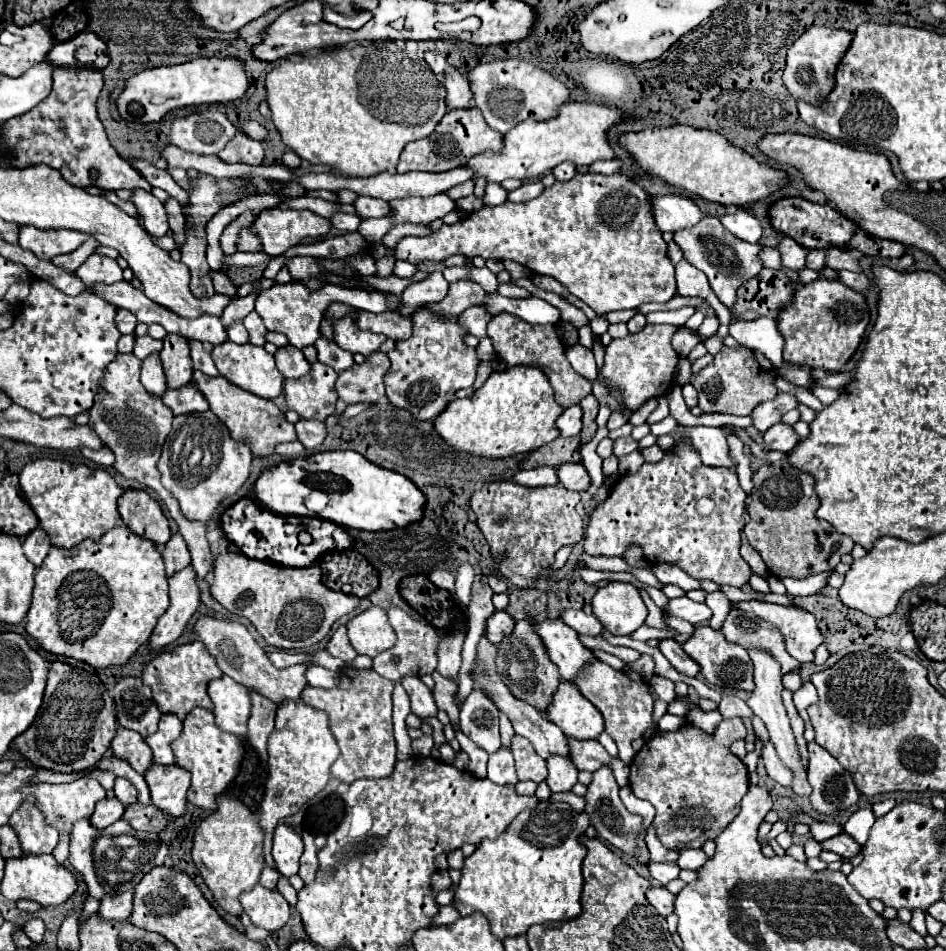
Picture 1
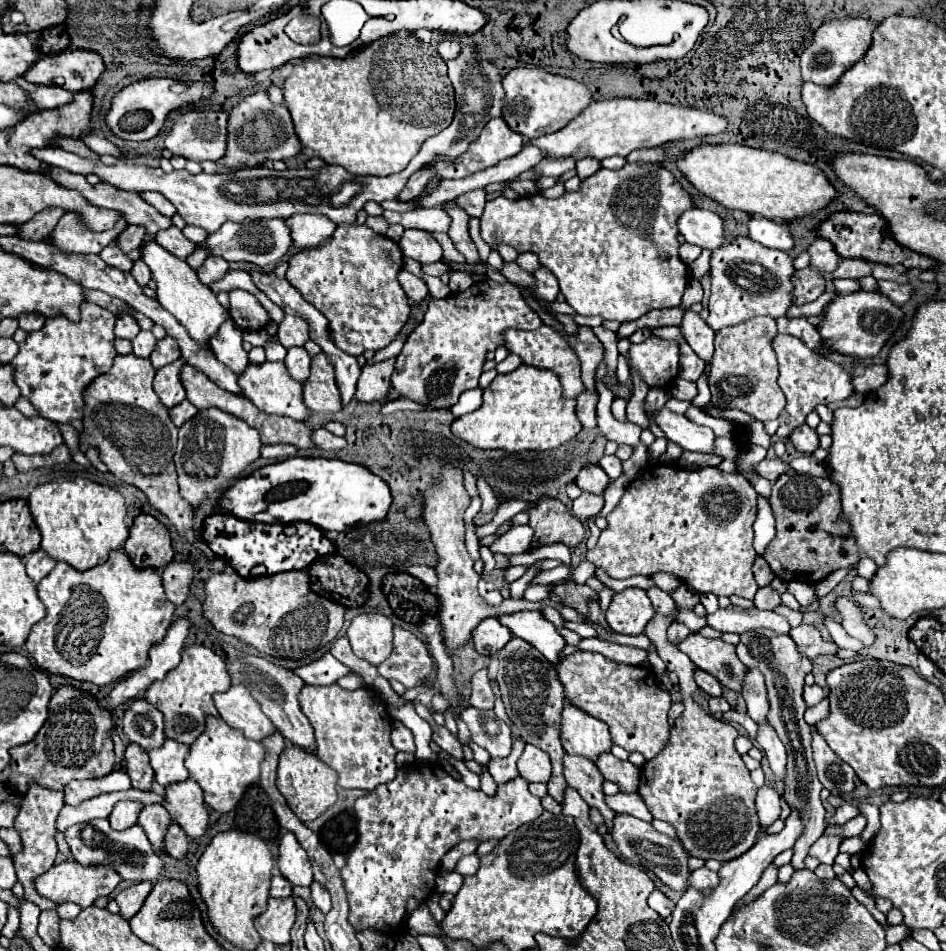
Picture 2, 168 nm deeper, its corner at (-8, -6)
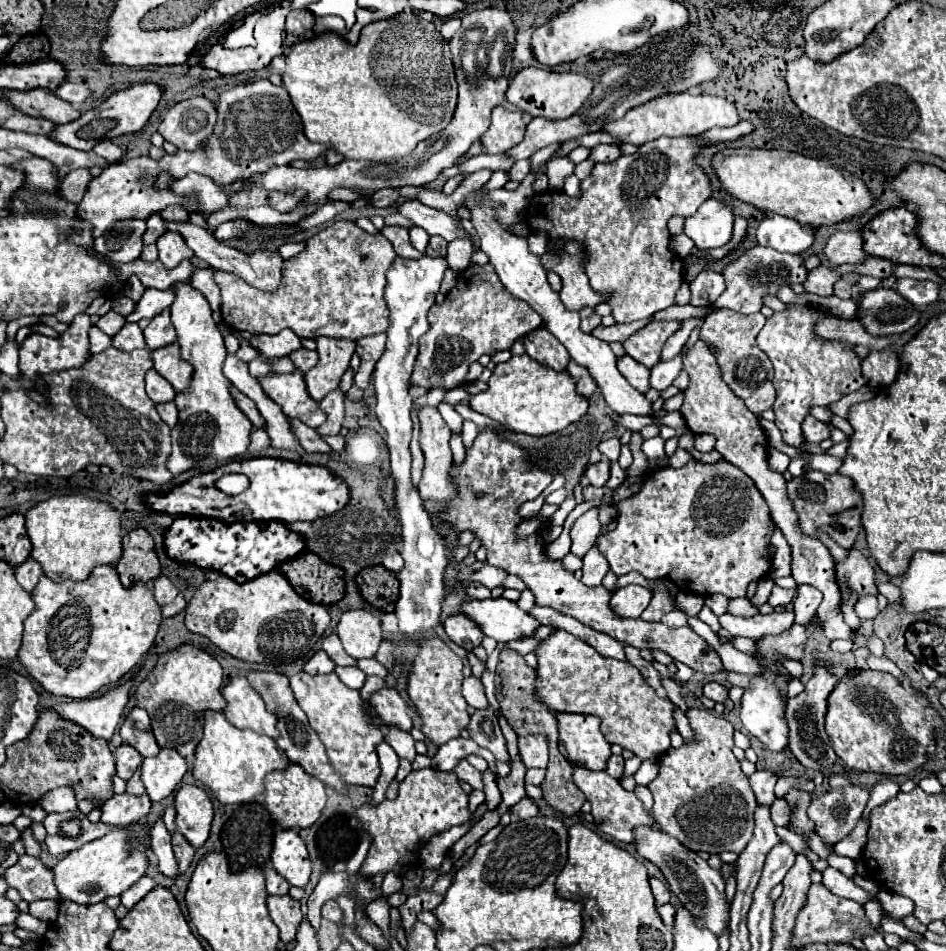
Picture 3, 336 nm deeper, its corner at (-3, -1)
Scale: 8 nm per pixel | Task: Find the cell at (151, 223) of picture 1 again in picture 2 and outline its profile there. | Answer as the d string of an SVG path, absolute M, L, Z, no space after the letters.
M171 226L167 230L159 230L155 234L155 242L181 260L185 260L195 250L195 244L191 240L187 240L177 226Z

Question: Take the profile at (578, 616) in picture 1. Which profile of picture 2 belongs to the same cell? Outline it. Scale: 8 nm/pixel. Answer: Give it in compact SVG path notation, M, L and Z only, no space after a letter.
M547 606L547 608L541 610L541 614L543 614L549 622L553 622L557 628L565 628L565 622L567 622L567 620L565 620L555 608L549 608L549 606Z

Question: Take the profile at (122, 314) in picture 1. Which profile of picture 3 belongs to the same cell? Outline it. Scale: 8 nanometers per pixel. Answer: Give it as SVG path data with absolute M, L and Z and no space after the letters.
M108 311L104 317L100 317L100 321L96 323L96 327L102 329L106 335L112 337L114 333L118 333L118 329L122 329L124 323L126 323L126 321L124 321L122 315L118 315L118 313L114 313L114 311Z

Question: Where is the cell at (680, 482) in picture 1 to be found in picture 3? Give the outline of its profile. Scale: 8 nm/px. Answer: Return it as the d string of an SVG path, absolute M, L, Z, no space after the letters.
M690 461L684 467L666 467L644 475L644 485L638 495L616 503L616 529L598 537L598 545L616 575L638 571L646 579L670 579L680 591L698 595L722 593L726 597L746 597L746 587L768 575L772 559L768 553L774 523L768 505L754 481L728 461L698 463Z

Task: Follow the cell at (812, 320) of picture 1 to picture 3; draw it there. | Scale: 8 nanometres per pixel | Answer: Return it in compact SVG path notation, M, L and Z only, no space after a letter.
M880 287L862 295L858 319L870 335L900 335L920 321L920 311L894 289Z

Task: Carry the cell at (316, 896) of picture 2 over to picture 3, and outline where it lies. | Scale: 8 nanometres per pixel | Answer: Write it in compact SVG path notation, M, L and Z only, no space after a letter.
M330 901L322 907L322 917L328 919L328 921L334 921L334 923L340 923L342 921L342 909L336 901Z

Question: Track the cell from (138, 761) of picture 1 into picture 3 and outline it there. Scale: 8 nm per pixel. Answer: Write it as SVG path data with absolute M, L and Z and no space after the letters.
M126 743L120 745L114 755L116 755L116 775L118 775L120 779L128 781L128 779L134 775L134 771L140 767L142 755L140 755L134 747L130 747L130 745L126 745Z

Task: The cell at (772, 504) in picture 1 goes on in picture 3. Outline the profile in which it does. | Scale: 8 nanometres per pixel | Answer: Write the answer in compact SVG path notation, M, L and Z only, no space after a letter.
M808 471L806 477L796 477L788 481L790 501L798 509L800 525L806 535L818 535L818 529L826 531L844 549L850 549L856 541L862 515L862 495L854 489L854 481L840 473L826 475L820 471Z

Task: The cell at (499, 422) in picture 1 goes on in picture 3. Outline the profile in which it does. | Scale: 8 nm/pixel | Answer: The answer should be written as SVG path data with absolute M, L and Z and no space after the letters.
M512 355L506 363L498 363L488 385L488 391L472 395L472 409L504 423L516 433L550 435L584 417L588 409L588 399L576 391L576 381L572 381L568 371L554 371L528 355Z

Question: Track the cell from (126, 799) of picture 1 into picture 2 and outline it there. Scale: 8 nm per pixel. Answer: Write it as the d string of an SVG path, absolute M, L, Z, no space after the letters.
M145 804L143 810L139 812L139 826L147 832L155 850L159 850L159 852L165 850L163 848L163 834L169 826L169 814L161 804Z

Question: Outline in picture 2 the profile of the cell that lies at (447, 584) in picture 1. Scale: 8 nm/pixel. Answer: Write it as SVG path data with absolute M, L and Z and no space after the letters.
M411 566L411 570L407 570L407 572L411 572L411 576L415 576L415 578L419 578L425 586L429 586L429 588L435 588L437 586L437 572L435 572L435 568L429 568L429 566Z

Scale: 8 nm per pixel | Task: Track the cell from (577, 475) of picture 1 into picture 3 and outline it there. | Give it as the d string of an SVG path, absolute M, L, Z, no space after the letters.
M600 461L594 465L588 465L584 471L584 477L594 487L604 487L610 477L610 461Z

